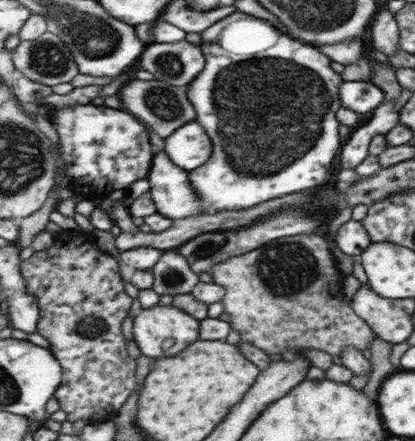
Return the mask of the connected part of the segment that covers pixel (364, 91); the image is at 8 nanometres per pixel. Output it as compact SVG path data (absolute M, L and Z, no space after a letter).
M346 81L340 86L341 106L358 114L366 114L380 105L384 93L370 81Z

